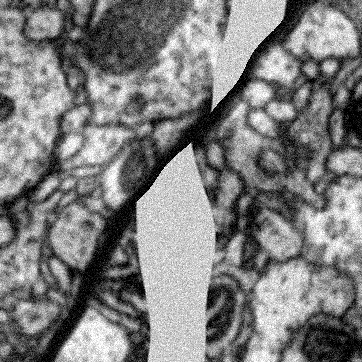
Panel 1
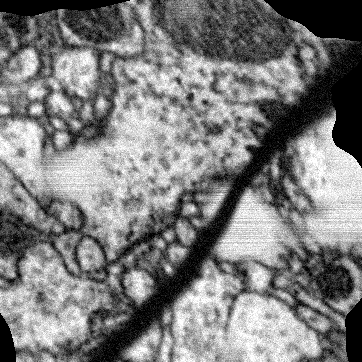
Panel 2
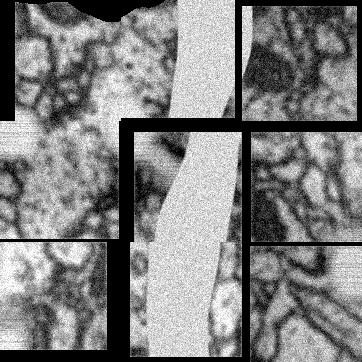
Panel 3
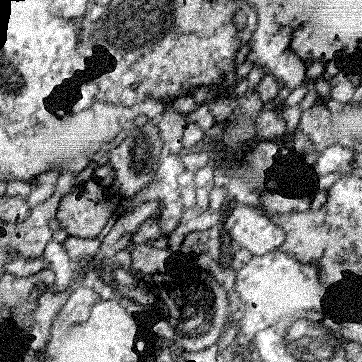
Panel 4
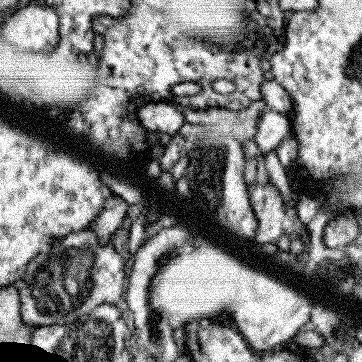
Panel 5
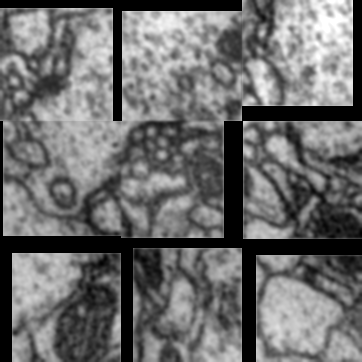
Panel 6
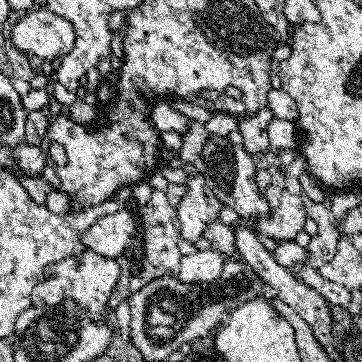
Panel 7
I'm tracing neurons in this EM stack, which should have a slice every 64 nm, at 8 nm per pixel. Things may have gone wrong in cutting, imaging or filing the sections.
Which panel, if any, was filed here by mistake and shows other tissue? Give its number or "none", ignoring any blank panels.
none

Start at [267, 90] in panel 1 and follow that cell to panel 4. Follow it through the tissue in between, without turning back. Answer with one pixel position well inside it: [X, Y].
[267, 88]

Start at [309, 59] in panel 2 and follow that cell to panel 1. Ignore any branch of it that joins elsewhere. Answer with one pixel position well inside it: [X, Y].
[81, 1]

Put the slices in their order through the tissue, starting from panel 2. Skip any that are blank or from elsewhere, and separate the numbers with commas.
2, 6, 3, 5, 7, 4, 1

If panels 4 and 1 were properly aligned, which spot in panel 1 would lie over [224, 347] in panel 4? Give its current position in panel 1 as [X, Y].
[243, 355]

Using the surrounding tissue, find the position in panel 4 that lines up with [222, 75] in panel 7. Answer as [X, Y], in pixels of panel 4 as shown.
[140, 71]

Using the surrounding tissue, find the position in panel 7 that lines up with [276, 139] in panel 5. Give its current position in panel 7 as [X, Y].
[288, 151]

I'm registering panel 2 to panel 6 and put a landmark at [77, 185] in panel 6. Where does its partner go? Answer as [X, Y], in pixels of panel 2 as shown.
[103, 249]

